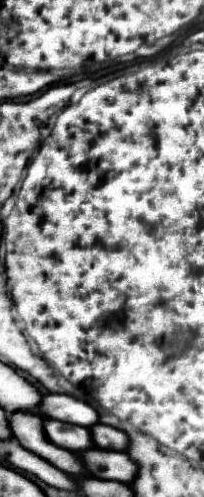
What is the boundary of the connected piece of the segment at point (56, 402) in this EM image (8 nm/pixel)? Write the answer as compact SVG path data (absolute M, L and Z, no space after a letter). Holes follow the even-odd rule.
M48 394L42 402L42 412L46 418L54 418L60 422L92 428L98 424L98 412L84 400L66 394ZM66 418L66 420L64 420Z

